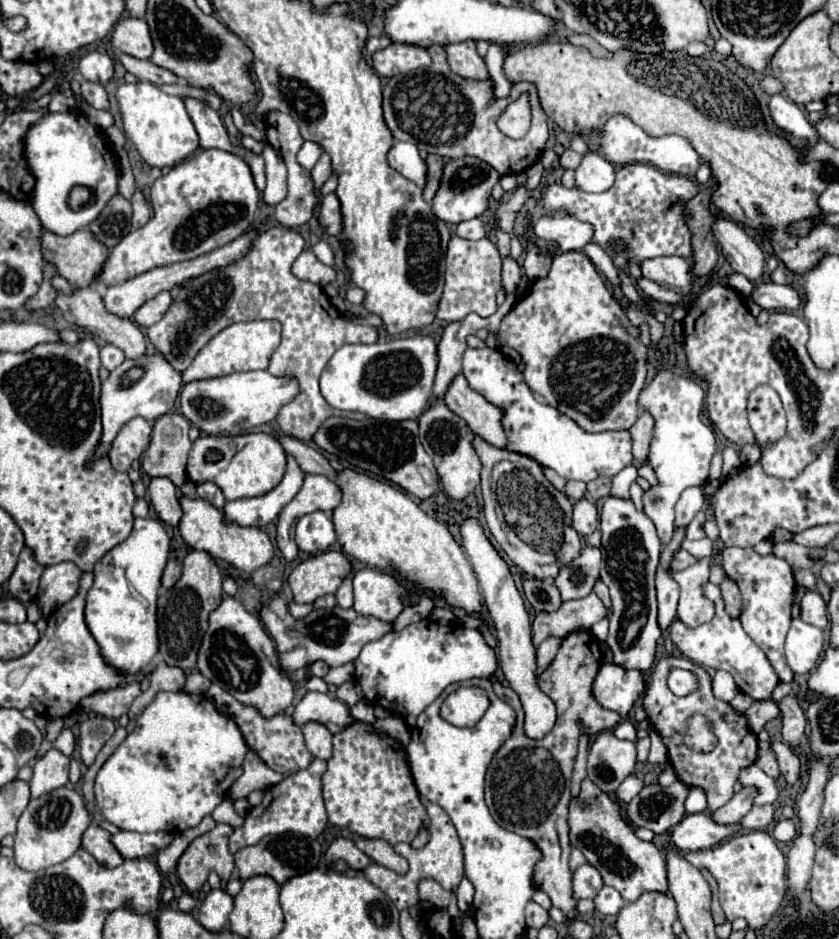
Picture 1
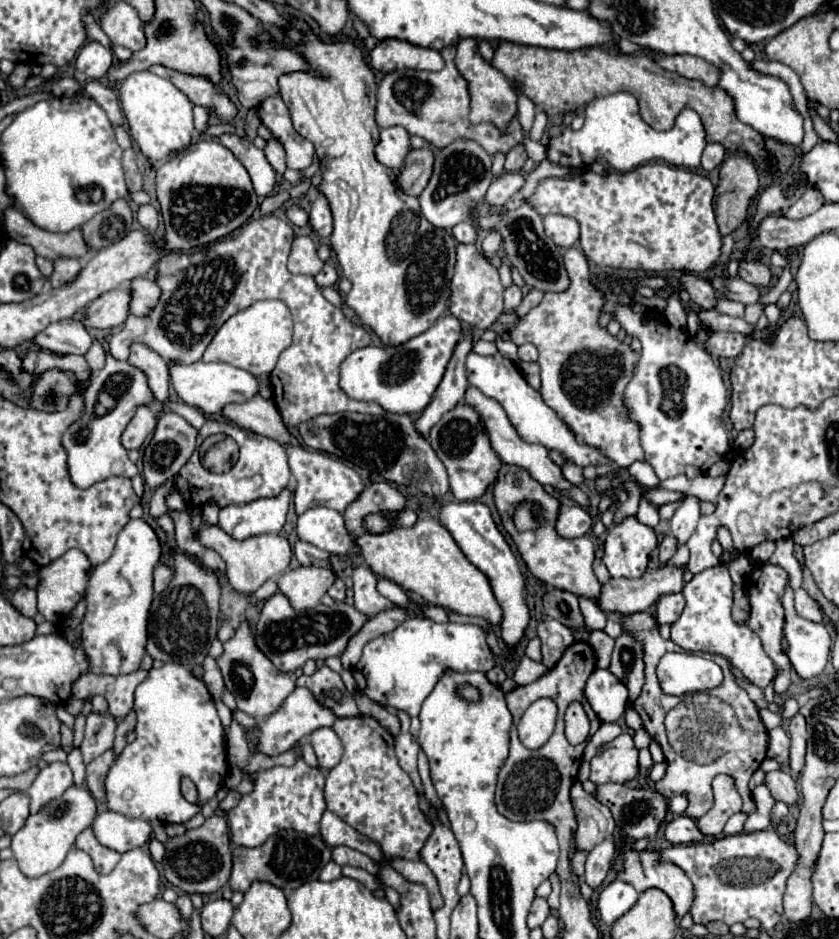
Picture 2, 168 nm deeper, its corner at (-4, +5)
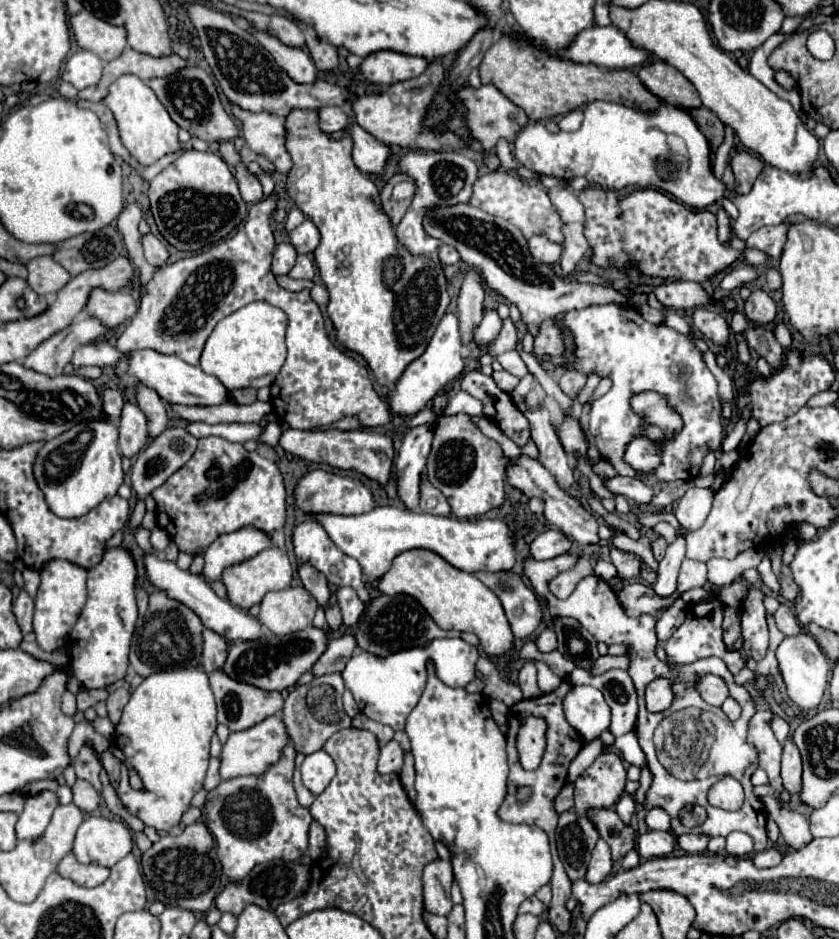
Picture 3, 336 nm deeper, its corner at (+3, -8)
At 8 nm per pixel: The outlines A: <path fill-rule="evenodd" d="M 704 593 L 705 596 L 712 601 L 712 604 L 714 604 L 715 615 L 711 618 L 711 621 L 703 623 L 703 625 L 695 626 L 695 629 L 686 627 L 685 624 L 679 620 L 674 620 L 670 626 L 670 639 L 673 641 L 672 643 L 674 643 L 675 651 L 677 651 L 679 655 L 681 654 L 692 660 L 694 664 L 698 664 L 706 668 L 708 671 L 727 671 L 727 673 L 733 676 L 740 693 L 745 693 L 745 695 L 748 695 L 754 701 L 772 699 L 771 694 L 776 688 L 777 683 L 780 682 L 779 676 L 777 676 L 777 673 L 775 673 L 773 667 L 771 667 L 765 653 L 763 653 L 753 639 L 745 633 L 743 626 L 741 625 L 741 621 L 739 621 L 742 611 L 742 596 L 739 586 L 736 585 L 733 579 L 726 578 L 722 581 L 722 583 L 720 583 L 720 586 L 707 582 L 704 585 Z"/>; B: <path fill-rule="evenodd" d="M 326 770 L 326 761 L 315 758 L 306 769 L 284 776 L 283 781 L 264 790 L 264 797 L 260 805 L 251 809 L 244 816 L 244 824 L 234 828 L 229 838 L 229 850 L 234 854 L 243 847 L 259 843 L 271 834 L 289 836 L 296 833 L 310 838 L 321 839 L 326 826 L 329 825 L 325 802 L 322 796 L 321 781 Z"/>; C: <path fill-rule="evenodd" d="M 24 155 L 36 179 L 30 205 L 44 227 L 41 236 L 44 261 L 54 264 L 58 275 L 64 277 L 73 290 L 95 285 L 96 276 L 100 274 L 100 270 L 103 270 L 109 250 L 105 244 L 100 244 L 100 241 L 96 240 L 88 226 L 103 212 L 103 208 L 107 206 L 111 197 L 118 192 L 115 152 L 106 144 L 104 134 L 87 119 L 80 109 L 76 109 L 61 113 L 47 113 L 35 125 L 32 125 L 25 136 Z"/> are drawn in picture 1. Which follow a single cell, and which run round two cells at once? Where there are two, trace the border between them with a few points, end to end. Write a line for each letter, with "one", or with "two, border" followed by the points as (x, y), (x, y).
A: two, border (720, 586), (719, 590), (724, 609), (730, 616), (738, 618)
B: one
C: two, border (87, 228), (78, 228), (65, 235), (44, 230)

